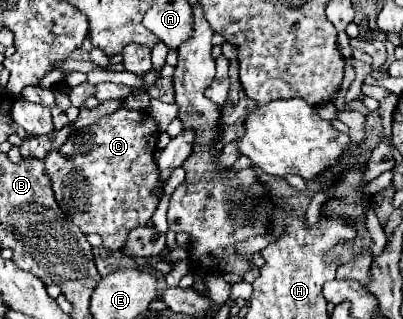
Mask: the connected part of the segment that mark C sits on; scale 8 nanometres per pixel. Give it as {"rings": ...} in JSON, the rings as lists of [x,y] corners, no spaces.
{"rings":[[[119,108],[99,122],[75,130],[59,150],[51,150],[43,158],[45,172],[51,180],[51,188],[61,210],[85,232],[99,234],[105,240],[107,250],[121,250],[133,228],[145,226],[159,206],[155,188],[159,186],[159,168],[153,160],[159,142],[159,126],[149,112]]]}

